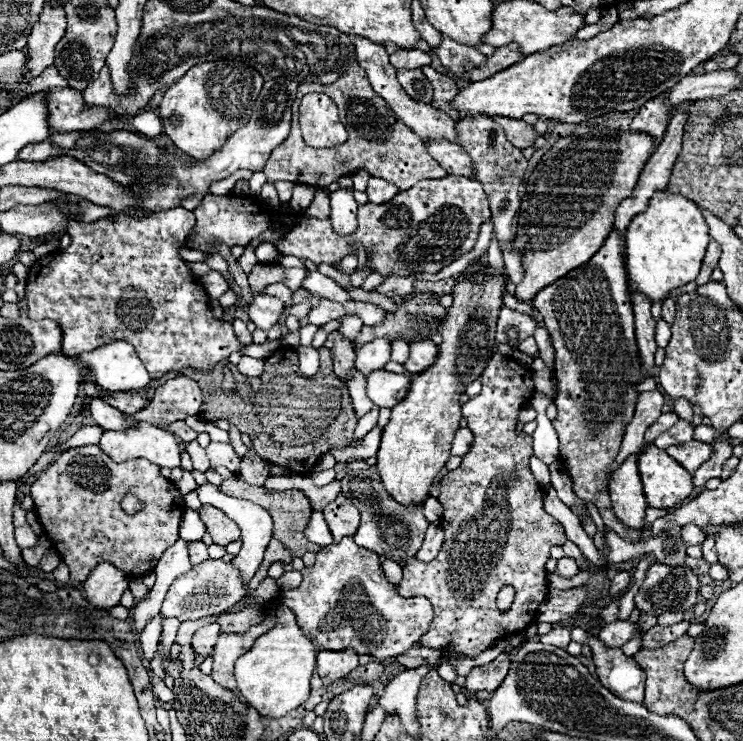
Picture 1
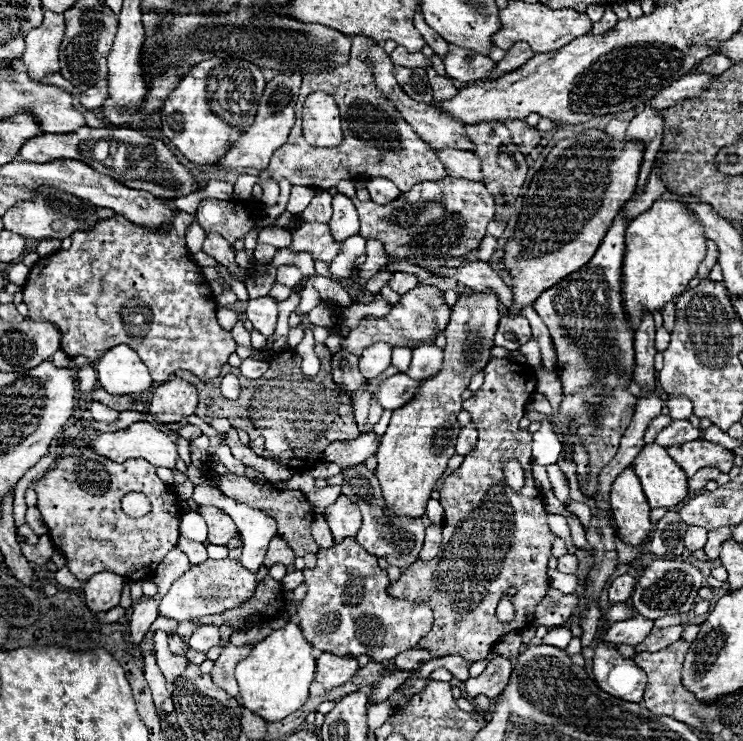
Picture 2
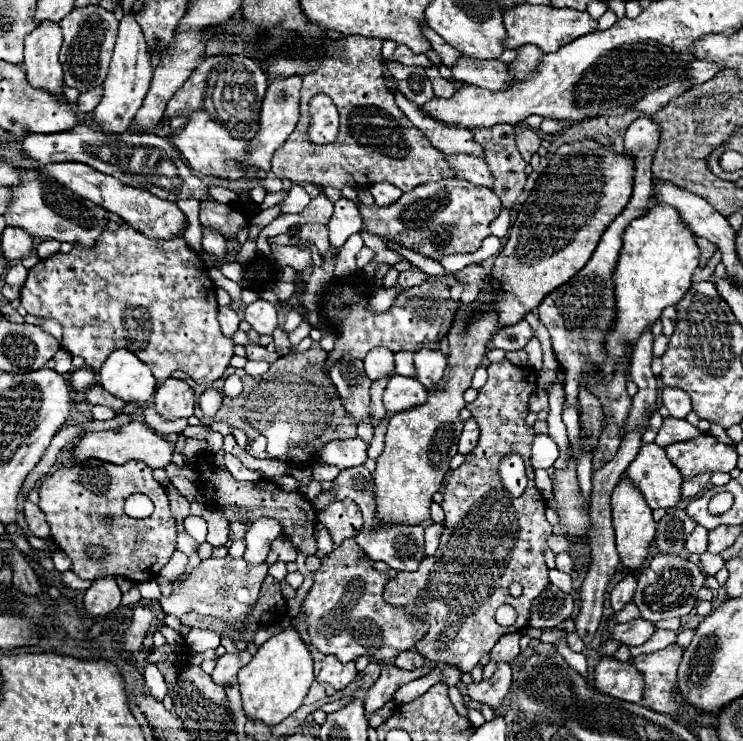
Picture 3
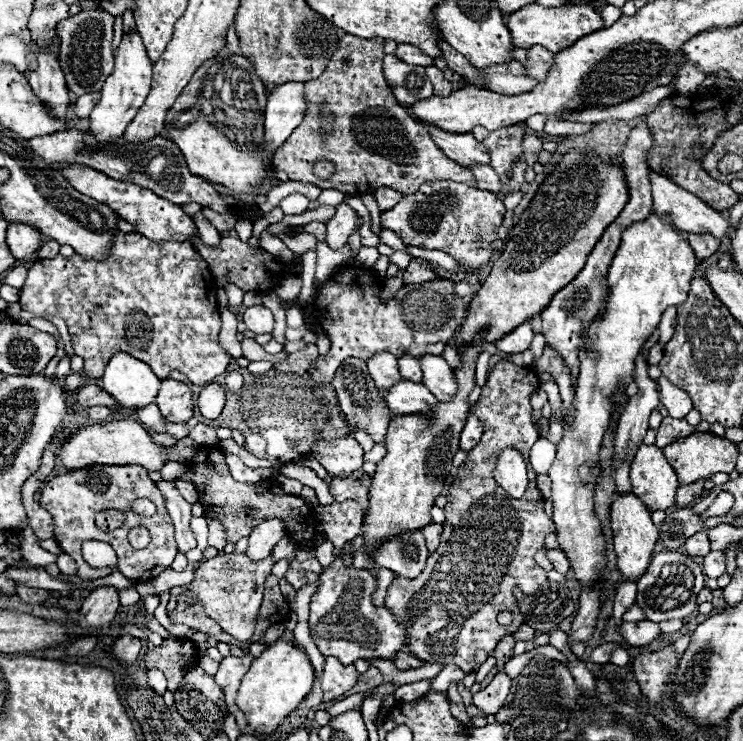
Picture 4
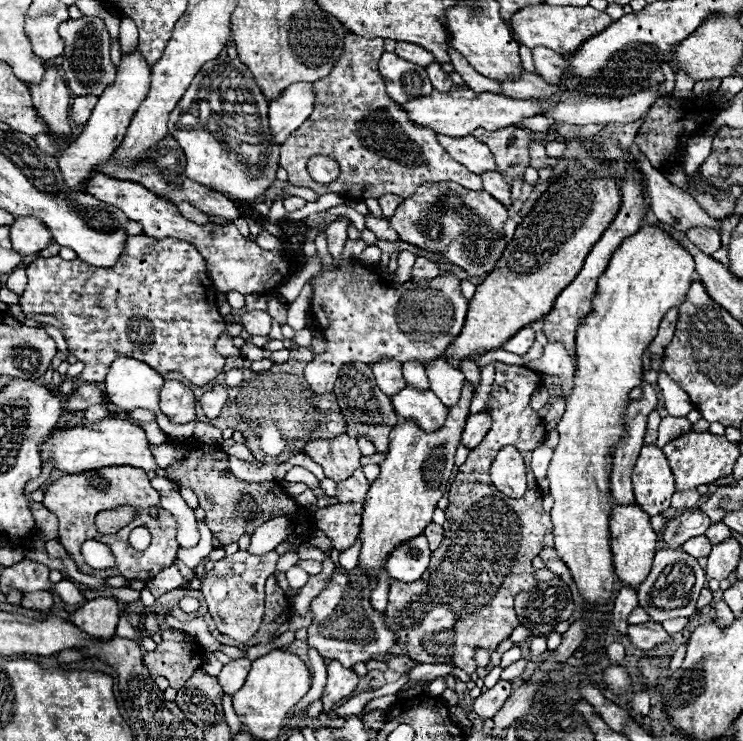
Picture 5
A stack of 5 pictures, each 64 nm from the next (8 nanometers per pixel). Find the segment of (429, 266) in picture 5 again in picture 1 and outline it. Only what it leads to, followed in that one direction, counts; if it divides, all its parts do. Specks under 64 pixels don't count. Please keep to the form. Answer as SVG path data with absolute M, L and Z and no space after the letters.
M394 276L394 278L386 278L386 282L382 282L376 292L384 294L388 298L392 296L402 296L406 298L410 292L414 290L414 278L412 276Z

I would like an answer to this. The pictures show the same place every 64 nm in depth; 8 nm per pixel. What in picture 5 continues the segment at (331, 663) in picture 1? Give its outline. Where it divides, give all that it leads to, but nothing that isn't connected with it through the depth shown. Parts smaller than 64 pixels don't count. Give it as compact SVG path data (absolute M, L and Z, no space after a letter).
M332 660L328 666L328 684L322 694L324 714L332 714L334 706L342 698L352 696L356 686L358 686L358 676L350 668L344 668L338 660Z

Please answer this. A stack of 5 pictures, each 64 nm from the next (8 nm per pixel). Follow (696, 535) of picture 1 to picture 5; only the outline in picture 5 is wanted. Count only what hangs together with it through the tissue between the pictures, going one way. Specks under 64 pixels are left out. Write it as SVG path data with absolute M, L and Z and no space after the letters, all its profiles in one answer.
M698 536L698 538L690 538L688 542L684 542L682 550L694 558L706 558L706 556L710 556L712 546L704 536Z

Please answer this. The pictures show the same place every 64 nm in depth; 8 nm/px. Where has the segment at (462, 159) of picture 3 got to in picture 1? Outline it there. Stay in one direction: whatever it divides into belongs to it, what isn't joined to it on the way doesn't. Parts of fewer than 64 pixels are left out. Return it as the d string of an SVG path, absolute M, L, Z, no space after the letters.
M440 140L440 142L426 142L426 148L432 154L432 158L438 160L440 166L448 174L474 178L472 160L470 160L470 156L466 156L466 150L462 150L462 146L446 142L446 140Z

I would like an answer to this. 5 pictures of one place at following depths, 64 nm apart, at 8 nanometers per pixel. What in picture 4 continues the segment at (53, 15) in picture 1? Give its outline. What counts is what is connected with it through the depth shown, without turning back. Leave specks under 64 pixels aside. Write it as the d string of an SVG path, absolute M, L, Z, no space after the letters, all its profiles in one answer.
M32 42L32 50L38 58L36 72L28 74L28 82L40 102L50 106L50 114L58 114L58 118L66 118L66 110L70 104L68 88L64 82L64 74L58 66L58 52L40 52Z

